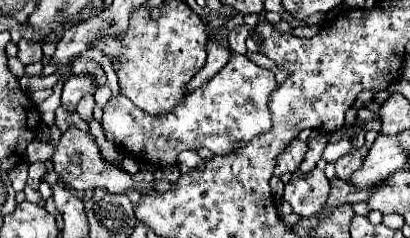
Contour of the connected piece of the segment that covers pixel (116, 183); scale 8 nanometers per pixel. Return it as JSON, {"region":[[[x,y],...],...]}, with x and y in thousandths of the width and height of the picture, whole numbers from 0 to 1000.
{"region":[[[168,534],[168,550],[154,559],[129,660],[129,710],[134,727],[168,777],[178,786],[183,803],[232,803],[237,786],[251,786],[261,811],[305,811],[305,803],[324,803],[334,794],[344,819],[368,819],[378,811],[373,794],[373,769],[359,769],[359,761],[329,761],[320,735],[310,735],[305,718],[276,702],[271,685],[261,685],[227,584],[227,567],[217,550],[198,550],[188,534]]]}

